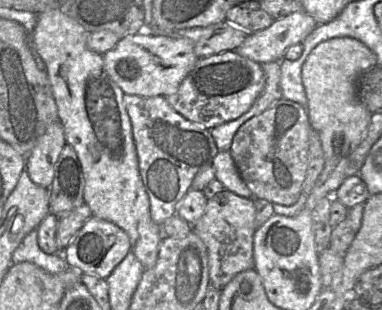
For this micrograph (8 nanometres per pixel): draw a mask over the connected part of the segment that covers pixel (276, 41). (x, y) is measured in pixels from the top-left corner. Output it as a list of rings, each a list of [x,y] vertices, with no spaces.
[[[298,9],[274,20],[268,28],[250,33],[234,51],[259,64],[279,62],[291,45],[302,43],[317,26],[318,23],[312,16],[303,9]]]

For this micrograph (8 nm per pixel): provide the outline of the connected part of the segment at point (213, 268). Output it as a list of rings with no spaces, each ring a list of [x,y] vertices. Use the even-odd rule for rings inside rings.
[[[228,190],[208,199],[204,214],[193,229],[208,251],[210,286],[222,290],[238,273],[254,268],[255,217],[254,199],[241,197]]]

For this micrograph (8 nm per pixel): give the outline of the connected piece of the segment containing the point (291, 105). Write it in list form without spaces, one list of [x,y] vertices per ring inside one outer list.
[[[284,98],[240,126],[229,151],[254,199],[284,206],[297,202],[307,172],[310,129],[306,106]]]

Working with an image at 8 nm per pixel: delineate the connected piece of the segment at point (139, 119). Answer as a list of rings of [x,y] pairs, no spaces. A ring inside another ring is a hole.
[[[125,94],[124,104],[132,124],[139,172],[149,197],[151,218],[154,223],[162,226],[168,218],[176,215],[176,205],[191,189],[195,176],[213,166],[214,158],[219,151],[209,129],[183,117],[163,96],[142,97]]]

